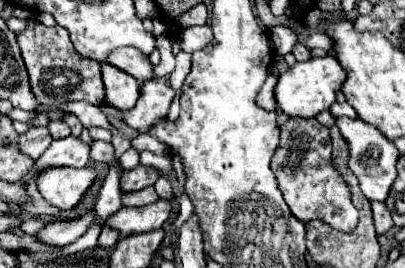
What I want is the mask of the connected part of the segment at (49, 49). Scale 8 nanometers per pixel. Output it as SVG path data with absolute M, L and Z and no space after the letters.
M34 23L28 25L16 37L22 51L22 59L30 75L32 91L42 107L58 109L68 101L88 101L92 105L100 105L104 101L100 63L94 59L80 57L74 51L66 29L62 29L60 25L44 27L42 23Z

